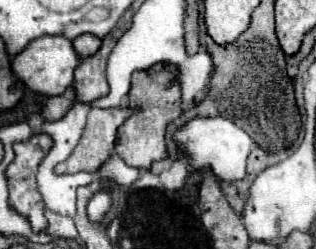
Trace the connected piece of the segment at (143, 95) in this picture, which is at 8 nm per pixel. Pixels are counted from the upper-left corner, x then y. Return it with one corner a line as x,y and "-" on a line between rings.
156,64
150,72
134,72
132,76
132,90
130,90
130,108
134,110
132,116
122,124
120,142
118,142
118,156
134,168
148,170
152,162
164,160
168,156
166,148
166,128
174,122
182,110
182,90
178,82
178,66
174,64

